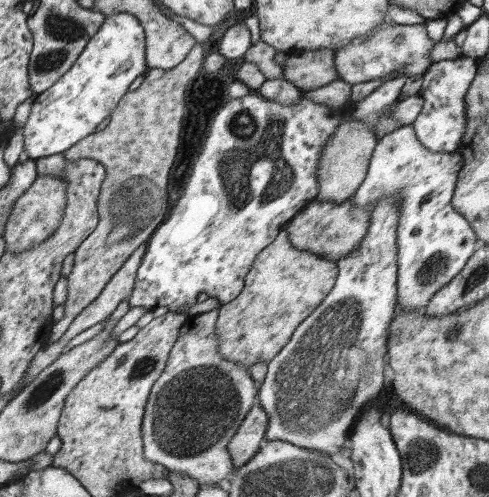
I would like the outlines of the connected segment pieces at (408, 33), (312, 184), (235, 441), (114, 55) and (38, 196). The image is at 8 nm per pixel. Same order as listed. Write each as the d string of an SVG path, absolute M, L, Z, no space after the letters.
M382 21L380 26L369 34L340 44L335 53L336 73L340 80L350 86L378 80L392 73L394 78L400 75L423 75L432 64L428 53L434 47L434 43L436 42L428 36L425 23L406 25Z
M251 91L246 96L241 98L230 99L226 105L222 105L220 110L215 114L215 117L211 121L210 134L206 137L204 142L204 148L196 160L196 164L192 166L192 174L188 178L182 180L183 189L180 189L180 195L176 204L170 213L168 218L162 221L162 224L154 231L154 234L147 240L146 252L142 257L141 264L138 267L137 275L134 278L135 288L132 292L132 297L129 302L130 308L148 308L153 311L157 307L168 307L170 312L176 314L187 315L187 310L191 306L195 306L198 301L198 295L200 293L206 293L208 298L214 298L220 307L228 304L232 300L235 300L240 291L243 290L244 279L250 271L250 267L254 264L256 257L260 251L263 251L266 246L271 242L274 242L274 238L285 230L285 227L292 220L292 217L302 208L305 207L311 201L314 201L316 194L320 192L320 183L318 183L318 164L320 164L320 158L322 158L322 150L324 150L326 142L334 136L334 132L338 130L338 126L342 122L360 122L364 126L368 126L368 130L372 130L372 133L376 135L376 121L374 118L362 118L356 119L352 115L352 106L348 104L344 107L328 107L328 105L316 103L316 101L310 98L302 99L298 103L292 103L292 105L282 105L280 101L274 101L267 99L264 95L261 95L258 91Z
M260 403L255 404L227 444L234 468L244 465L258 452L264 442L264 434L268 431L268 422L269 416L264 407Z
M118 13L105 17L99 31L89 40L88 44L84 47L84 50L80 53L80 56L78 56L76 61L74 61L74 64L70 67L70 69L68 69L62 77L60 77L59 81L56 82L51 88L48 88L40 94L40 96L34 96L34 102L32 103L32 108L30 109L30 115L28 115L28 119L26 119L26 125L20 128L22 130L22 134L24 134L24 150L28 152L28 158L37 159L63 153L65 150L70 149L71 146L74 146L78 141L96 131L96 126L98 126L104 118L111 116L113 109L116 108L116 105L120 102L120 99L130 90L130 85L134 82L134 80L136 80L140 74L144 75L148 71L149 66L147 65L145 59L145 48L146 43L144 27L140 24L140 21L134 17L134 15L130 13Z
M37 176L36 180L14 201L12 213L8 215L6 228L4 229L4 240L6 253L20 253L34 245L42 243L50 237L56 227L60 225L62 213L66 210L66 180L56 176Z

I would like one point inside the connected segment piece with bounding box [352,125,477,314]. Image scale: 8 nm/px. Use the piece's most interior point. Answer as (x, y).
(435, 241)

